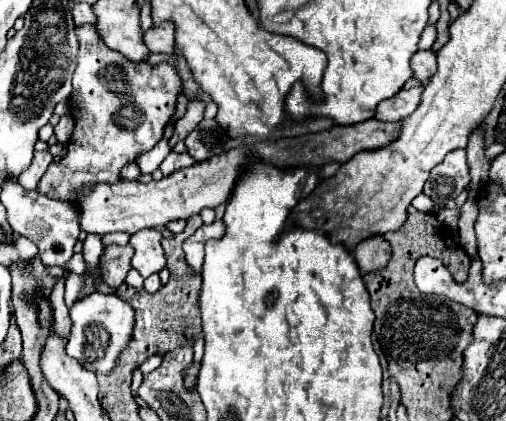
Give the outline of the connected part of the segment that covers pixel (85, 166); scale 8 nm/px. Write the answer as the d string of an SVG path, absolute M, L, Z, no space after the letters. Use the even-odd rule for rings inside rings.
M81 25L75 29L79 39L79 63L73 73L73 93L69 97L71 117L75 119L75 129L71 135L71 143L67 143L67 155L59 163L51 163L43 179L39 181L37 191L51 197L67 201L75 195L77 189L83 185L97 185L97 183L115 183L119 181L119 171L123 165L133 163L135 155L149 151L161 137L163 129L169 123L169 117L175 113L177 95L181 91L181 77L177 75L175 67L169 63L151 65L151 63L133 63L123 59L121 53L109 49L95 25Z

